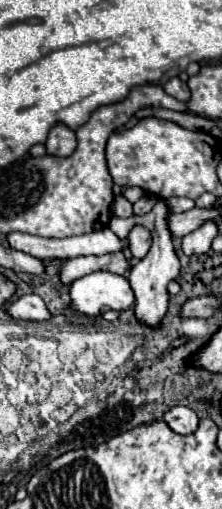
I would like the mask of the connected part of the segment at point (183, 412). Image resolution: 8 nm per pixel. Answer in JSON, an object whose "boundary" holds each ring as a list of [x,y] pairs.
{"boundary":[[[175,406],[171,408],[169,412],[163,414],[161,418],[175,434],[191,434],[195,432],[197,424],[199,424],[199,418],[197,414],[191,410],[191,408],[185,408],[185,406]]]}

